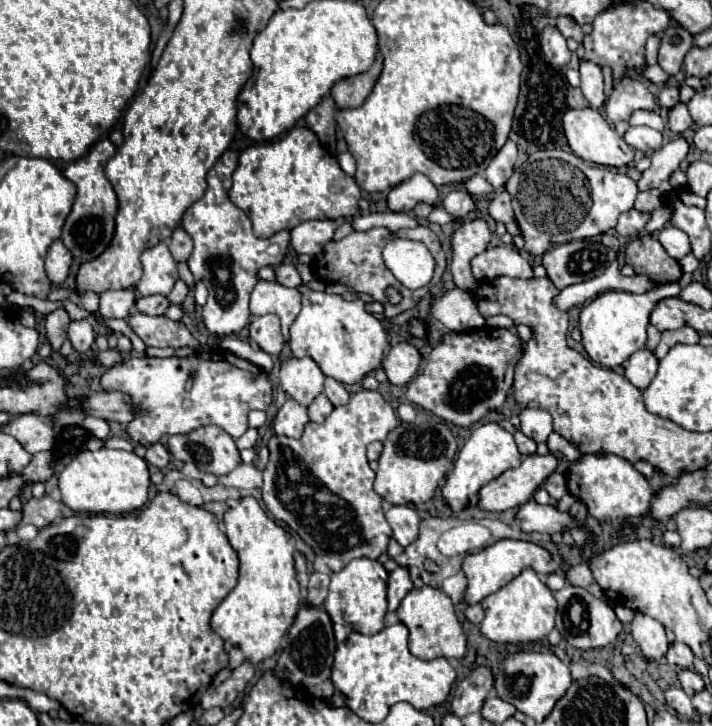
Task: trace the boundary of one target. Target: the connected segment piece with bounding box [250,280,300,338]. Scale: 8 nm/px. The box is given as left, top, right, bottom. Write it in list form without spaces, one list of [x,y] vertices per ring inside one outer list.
[[[260,280],[250,298],[250,312],[254,316],[276,314],[282,320],[284,338],[288,338],[288,328],[300,312],[300,292],[296,288]]]

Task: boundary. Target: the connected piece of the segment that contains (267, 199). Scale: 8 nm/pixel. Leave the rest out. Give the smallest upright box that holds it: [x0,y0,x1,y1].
[228,126,360,238]

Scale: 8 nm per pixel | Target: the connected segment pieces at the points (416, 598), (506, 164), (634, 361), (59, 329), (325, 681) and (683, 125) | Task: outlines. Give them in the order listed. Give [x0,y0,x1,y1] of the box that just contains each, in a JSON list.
[[396,586,466,660],[484,140,516,190],[626,348,658,390],[46,308,70,352],[274,606,336,700],[668,102,692,134]]

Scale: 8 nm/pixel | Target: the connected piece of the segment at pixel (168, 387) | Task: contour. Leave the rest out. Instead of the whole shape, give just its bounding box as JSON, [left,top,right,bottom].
[102,350,272,446]

